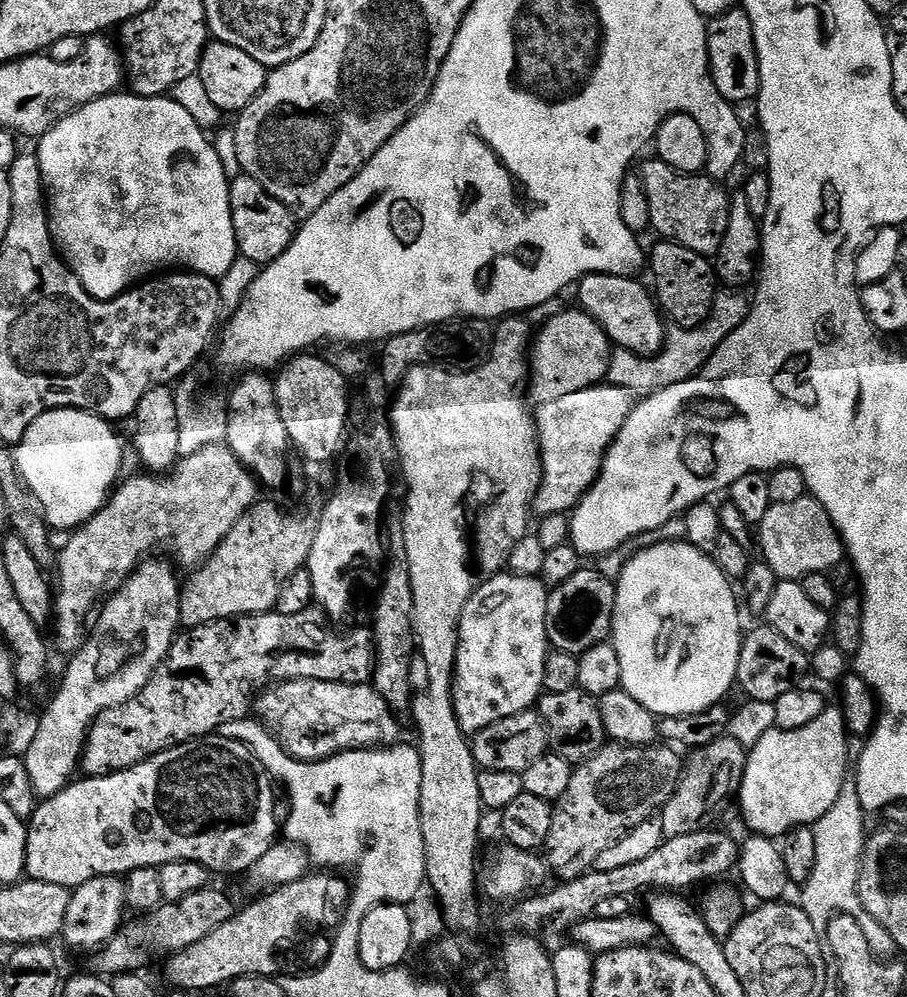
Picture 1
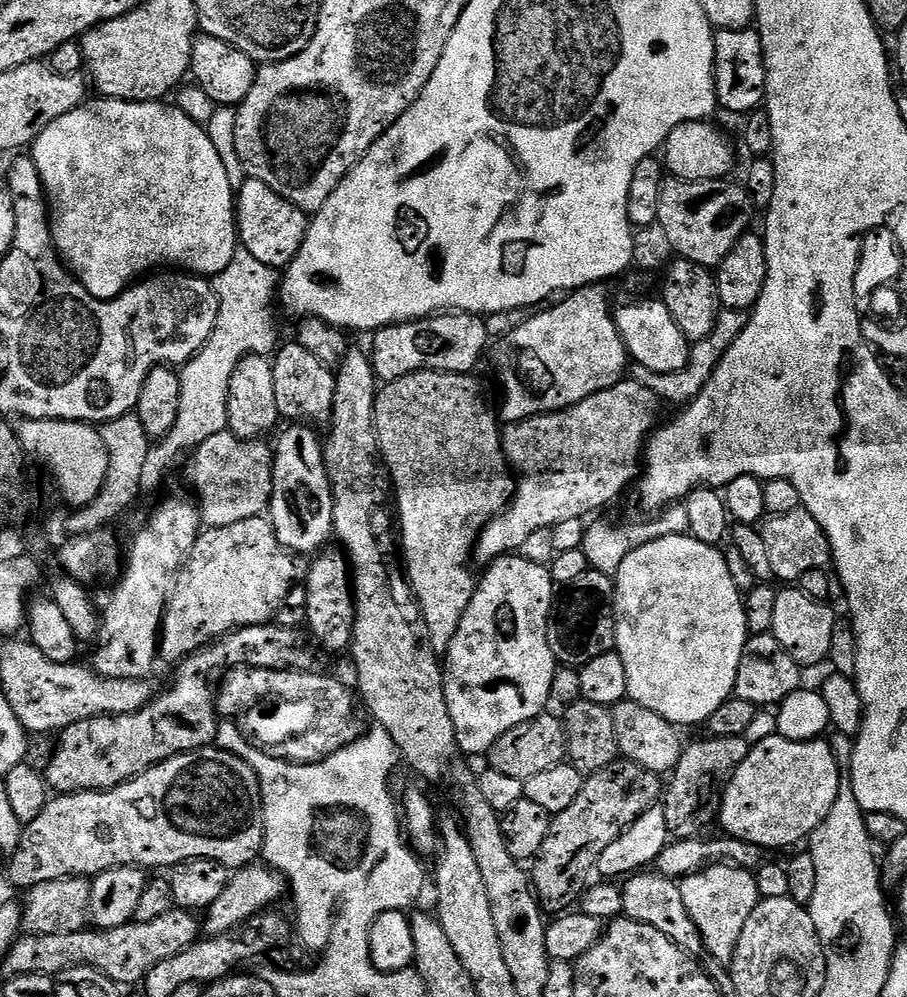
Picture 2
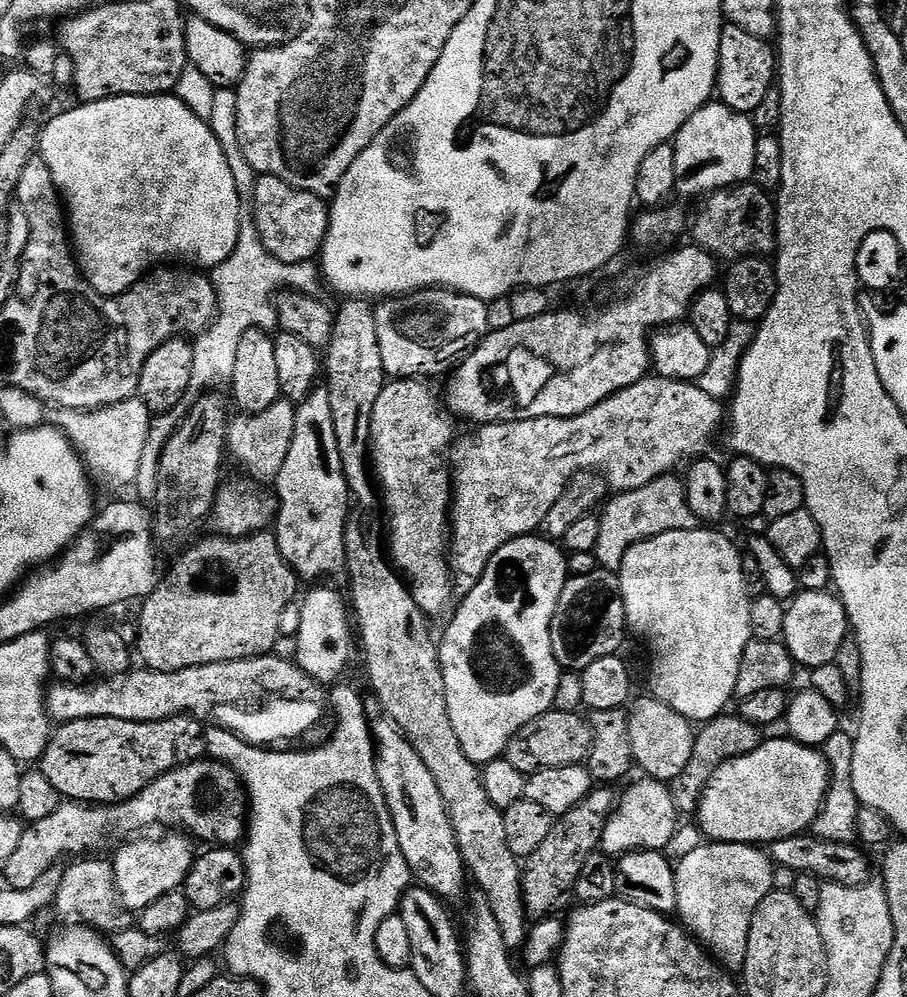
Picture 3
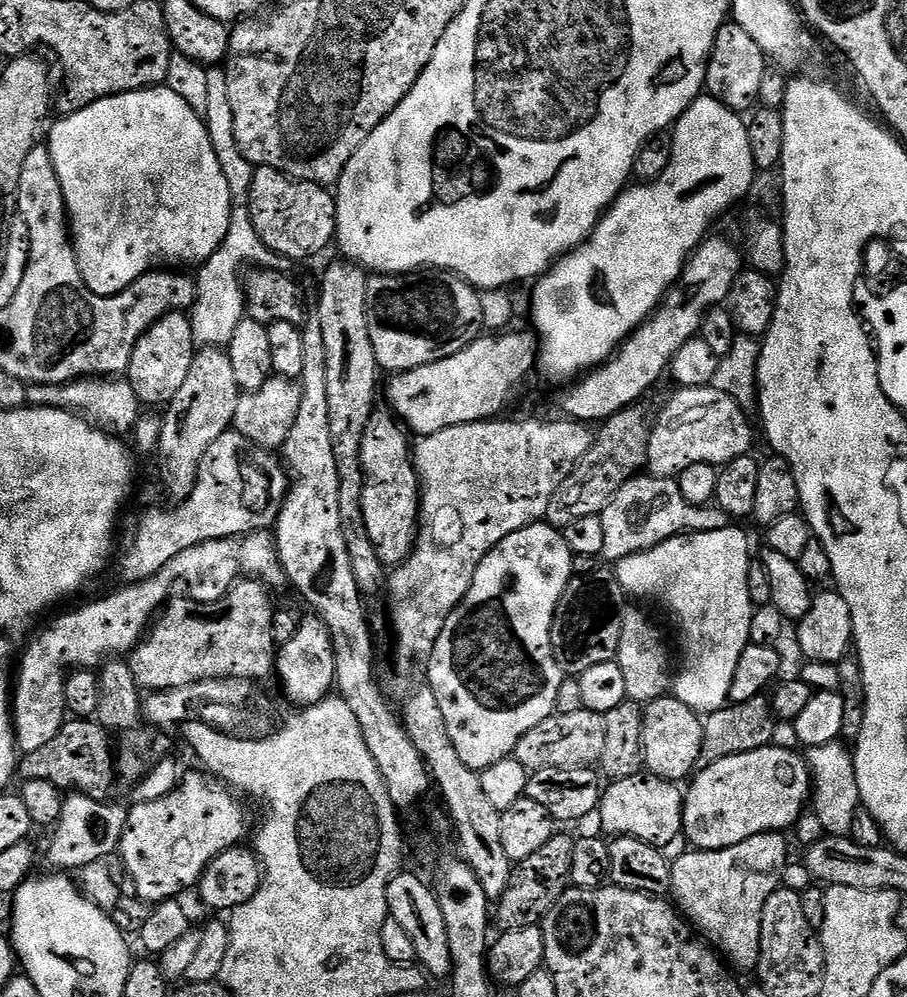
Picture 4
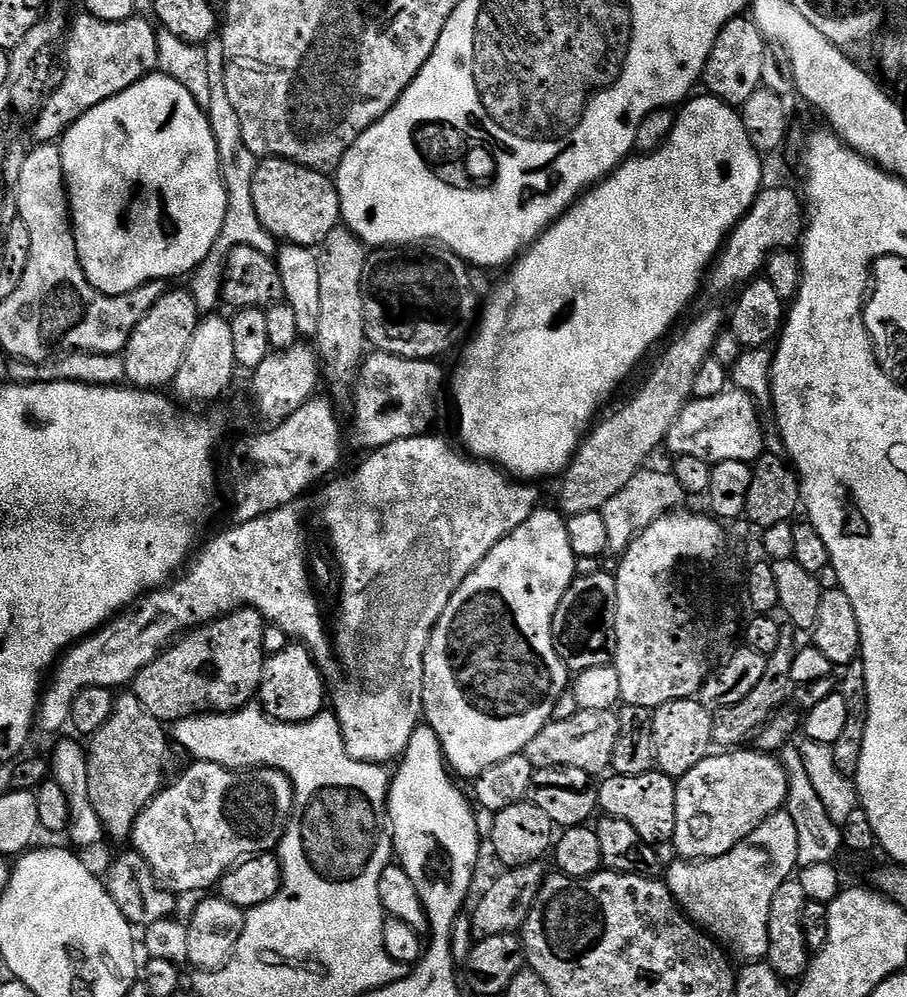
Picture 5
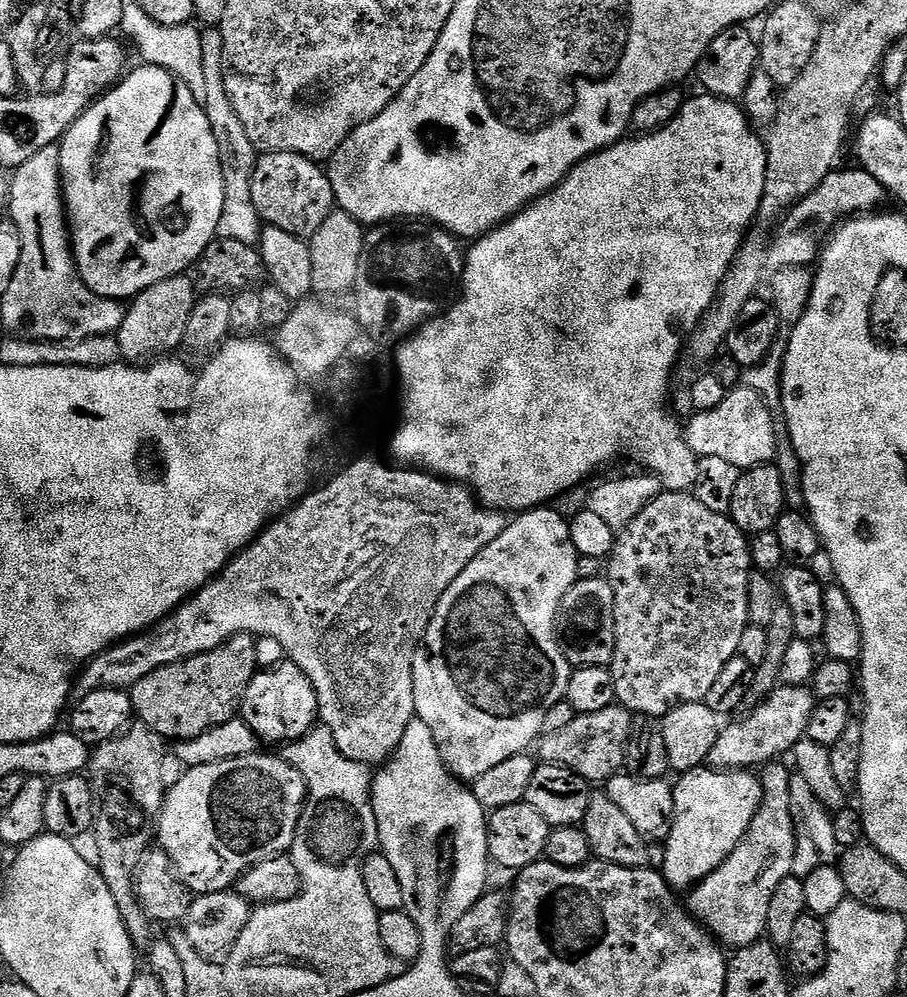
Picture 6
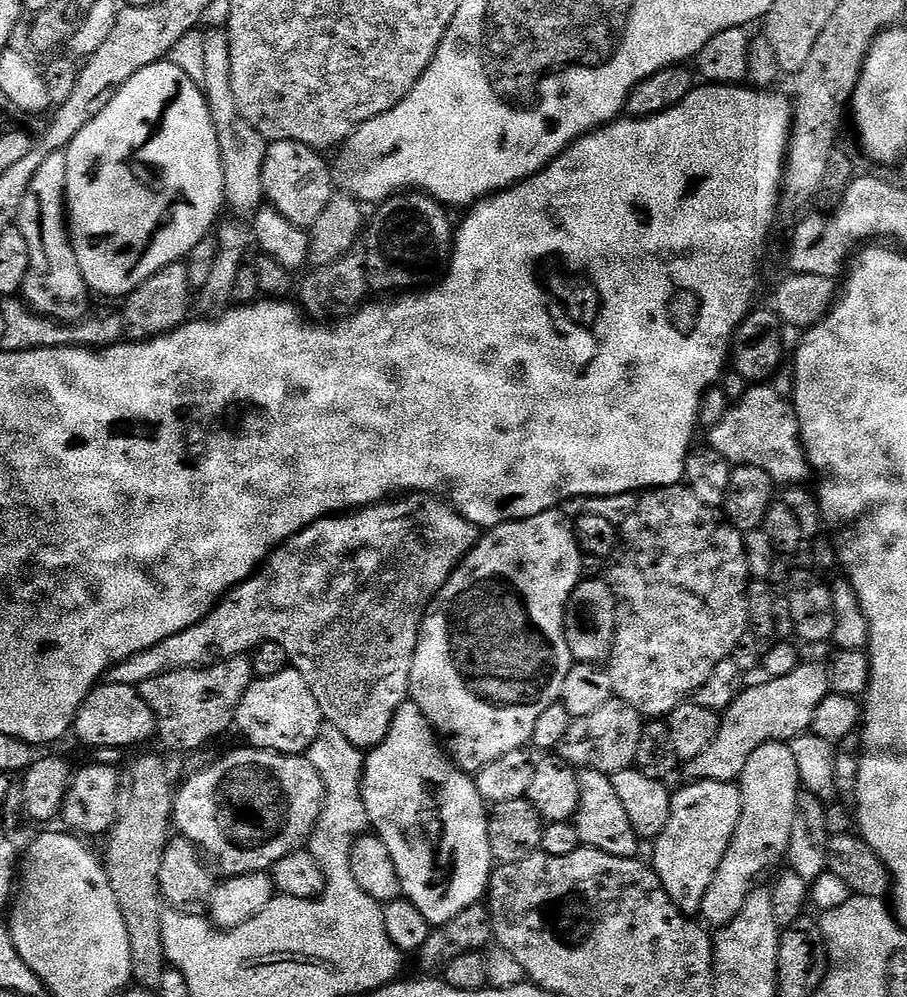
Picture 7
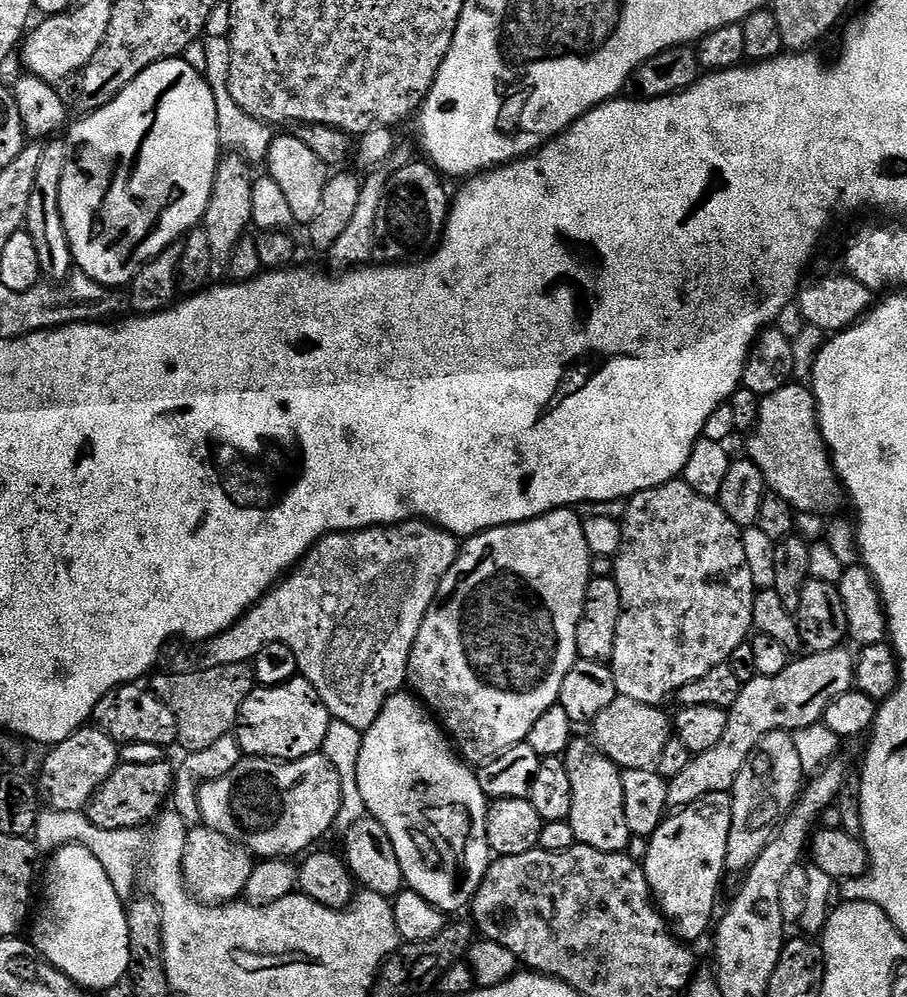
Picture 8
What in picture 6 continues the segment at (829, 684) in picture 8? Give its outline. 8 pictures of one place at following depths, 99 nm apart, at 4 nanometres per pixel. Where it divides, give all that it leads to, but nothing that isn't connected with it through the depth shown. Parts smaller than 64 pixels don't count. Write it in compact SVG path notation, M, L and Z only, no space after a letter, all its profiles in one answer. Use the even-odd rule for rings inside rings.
M781 684L775 688L758 707L751 709L741 720L736 720L733 724L725 723L718 734L718 742L714 742L714 750L710 750L708 764L713 768L721 770L756 770L765 764L779 761L783 754L791 753L793 746L799 740L805 739L810 726L810 714L817 706L817 699L812 694L811 687L790 686Z

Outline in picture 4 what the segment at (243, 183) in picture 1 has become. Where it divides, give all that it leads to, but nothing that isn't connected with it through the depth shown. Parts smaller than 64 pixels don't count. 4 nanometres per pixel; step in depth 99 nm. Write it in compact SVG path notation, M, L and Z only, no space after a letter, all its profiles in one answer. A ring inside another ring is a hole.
M257 167L253 171L248 210L252 214L252 225L268 251L283 256L288 262L318 255L338 232L336 196L325 185L293 180L273 168Z

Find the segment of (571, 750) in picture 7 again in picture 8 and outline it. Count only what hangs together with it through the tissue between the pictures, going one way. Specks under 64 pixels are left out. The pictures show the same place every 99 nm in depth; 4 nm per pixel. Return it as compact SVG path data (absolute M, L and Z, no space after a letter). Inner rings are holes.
M616 695L614 702L598 714L590 725L590 739L592 743L610 758L620 769L625 768L652 768L656 759L662 754L666 742L673 739L674 720L671 715L664 713L663 707L654 704L634 702L634 698Z

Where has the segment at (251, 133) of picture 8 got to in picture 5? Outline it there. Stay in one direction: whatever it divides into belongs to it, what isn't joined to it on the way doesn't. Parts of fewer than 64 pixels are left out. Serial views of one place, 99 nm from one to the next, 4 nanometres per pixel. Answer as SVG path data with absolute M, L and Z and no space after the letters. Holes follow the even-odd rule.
M213 38L203 49L206 54L206 71L210 74L210 106L208 107L208 121L214 134L214 142L218 146L218 162L220 163L220 177L224 179L226 190L226 218L222 222L222 230L206 258L191 273L190 291L194 302L201 314L212 314L217 311L216 303L221 303L220 287L224 281L224 263L234 250L234 246L250 246L258 250L258 254L275 257L278 251L278 241L258 222L258 210L254 210L254 174L258 158L246 150L246 142L242 142L242 125L238 122L238 113L226 94L226 78L224 77L224 41Z

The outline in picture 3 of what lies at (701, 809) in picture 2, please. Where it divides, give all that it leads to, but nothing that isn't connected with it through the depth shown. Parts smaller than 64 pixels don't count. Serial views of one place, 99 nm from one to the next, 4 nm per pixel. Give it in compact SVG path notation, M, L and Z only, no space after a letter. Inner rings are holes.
M721 714L714 717L697 731L694 754L690 754L690 762L684 767L682 774L678 774L678 778L670 782L674 806L682 814L695 813L699 809L706 786L710 778L714 778L718 766L722 766L728 760L750 754L762 743L761 729L757 725L746 722L739 714L728 715Z

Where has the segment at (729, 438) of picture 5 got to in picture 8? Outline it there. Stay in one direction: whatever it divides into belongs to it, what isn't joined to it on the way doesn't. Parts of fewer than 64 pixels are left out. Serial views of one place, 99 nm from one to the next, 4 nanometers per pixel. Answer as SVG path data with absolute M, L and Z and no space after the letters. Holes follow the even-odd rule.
M793 382L782 386L782 390L774 390L774 394L763 397L760 401L758 422L747 440L747 455L758 466L758 470L762 470L769 489L786 498L786 502L790 502L790 506L796 509L797 513L839 513L836 511L840 508L840 496L842 500L842 485L820 433L820 420L816 416L816 398L812 395L811 387Z

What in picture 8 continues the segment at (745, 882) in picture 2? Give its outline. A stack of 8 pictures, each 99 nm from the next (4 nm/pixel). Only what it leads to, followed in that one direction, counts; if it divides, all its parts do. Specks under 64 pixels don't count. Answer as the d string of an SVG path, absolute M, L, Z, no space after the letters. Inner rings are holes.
M771 732L756 743L750 758L746 758L746 766L742 766L730 793L732 821L730 838L726 842L724 863L729 873L747 872L749 866L758 858L758 854L766 850L766 846L776 836L780 824L788 817L788 812L800 799L805 783L802 762L798 759L798 749L794 746L791 732Z

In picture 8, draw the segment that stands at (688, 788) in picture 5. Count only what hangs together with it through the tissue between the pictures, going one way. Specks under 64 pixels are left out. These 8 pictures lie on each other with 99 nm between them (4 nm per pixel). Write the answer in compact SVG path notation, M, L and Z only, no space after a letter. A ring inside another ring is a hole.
M726 792L706 794L698 798L698 802L673 811L647 841L648 853L642 856L642 863L652 895L672 931L685 942L693 942L708 927L708 931L713 927L720 879L726 876L724 863L731 821L731 795Z

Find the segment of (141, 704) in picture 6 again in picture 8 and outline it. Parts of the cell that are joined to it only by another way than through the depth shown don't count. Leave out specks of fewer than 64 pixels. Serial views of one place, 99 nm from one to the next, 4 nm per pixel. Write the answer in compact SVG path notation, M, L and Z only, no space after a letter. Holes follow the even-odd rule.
M227 664L226 666L201 667L195 672L173 671L172 676L151 677L151 691L166 706L170 706L178 722L177 741L185 753L204 750L224 735L233 734L240 718L242 702L257 687L256 675L248 664Z

